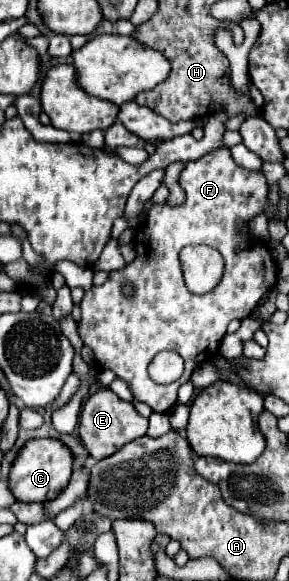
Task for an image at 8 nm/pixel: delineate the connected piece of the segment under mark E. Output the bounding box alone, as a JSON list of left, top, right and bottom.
[79,387,147,461]

